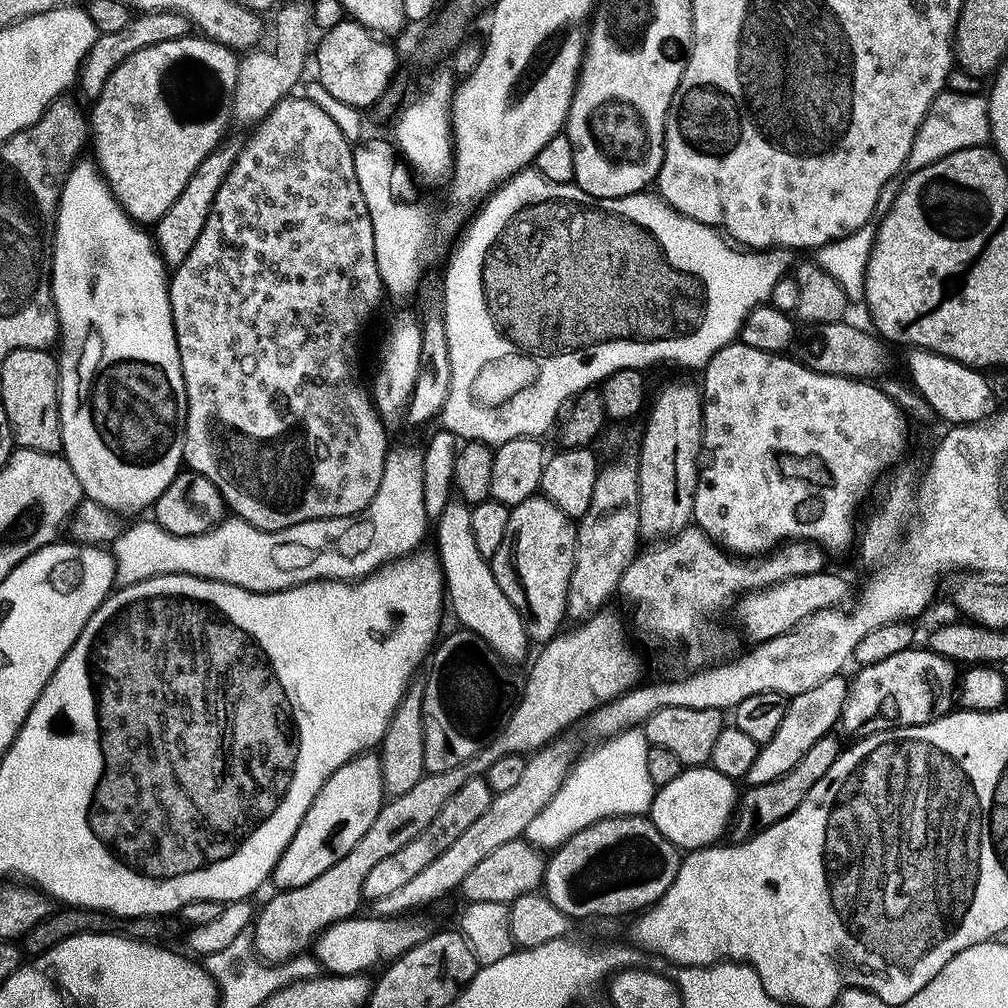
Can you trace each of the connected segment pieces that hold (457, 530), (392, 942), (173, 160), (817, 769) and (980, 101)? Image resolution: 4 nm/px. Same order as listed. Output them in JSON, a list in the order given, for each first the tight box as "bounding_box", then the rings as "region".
[{"bounding_box":[434,503,530,662],"region":[[[455,503],[446,505],[440,521],[434,524],[434,552],[444,571],[444,587],[450,612],[464,623],[461,625],[467,631],[482,637],[503,660],[517,662],[527,654],[530,647],[523,618],[495,581],[491,563],[482,554],[478,554],[478,542],[474,542],[474,530],[470,526],[472,514],[469,505]]]},{"bounding_box":[314,914,430,976],"region":[[[357,914],[348,920],[339,920],[330,925],[325,932],[321,932],[314,941],[314,955],[321,969],[325,973],[333,976],[358,976],[361,974],[371,973],[371,968],[375,964],[383,965],[385,962],[391,962],[400,956],[406,950],[410,950],[414,946],[418,946],[418,942],[422,942],[430,934],[430,928],[424,924],[419,924],[416,920],[408,920],[412,918],[385,918],[375,914]]]},{"bounding_box":[90,34,240,226],"region":[[[189,34],[170,42],[158,42],[154,46],[146,46],[142,50],[130,54],[130,58],[126,58],[126,62],[122,62],[122,66],[118,66],[118,70],[114,70],[114,74],[110,74],[110,78],[106,78],[106,86],[102,86],[102,94],[91,105],[90,148],[96,151],[94,163],[108,183],[108,189],[124,208],[124,213],[137,224],[141,226],[155,225],[156,221],[166,214],[170,206],[173,206],[175,199],[182,193],[191,176],[198,170],[199,164],[215,151],[221,141],[225,139],[223,137],[224,131],[230,128],[232,119],[232,99],[234,98],[234,86],[238,82],[239,69],[240,61],[237,53],[228,45],[210,40],[203,34]]]},{"bounding_box":[730,734,842,841],"region":[[[829,734],[818,738],[818,742],[814,742],[814,746],[810,746],[810,750],[802,754],[802,758],[798,758],[796,765],[786,774],[782,774],[782,778],[745,787],[745,792],[743,789],[730,824],[730,836],[733,841],[749,840],[761,828],[769,828],[782,822],[782,818],[794,814],[794,810],[802,806],[802,798],[810,794],[810,786],[814,786],[814,782],[818,782],[818,778],[822,778],[822,774],[826,774],[826,770],[830,770],[830,766],[834,766],[834,762],[840,757],[842,744],[834,737],[835,735]]]},{"bounding_box":[903,90,989,172],"region":[[[945,90],[936,95],[922,126],[918,126],[918,134],[914,134],[903,171],[917,172],[963,148],[987,145],[989,140],[987,99],[983,95],[975,96],[972,92]]]}]

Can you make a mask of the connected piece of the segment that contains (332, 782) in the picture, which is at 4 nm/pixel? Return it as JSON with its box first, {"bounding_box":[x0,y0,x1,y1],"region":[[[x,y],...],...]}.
{"bounding_box":[271,754,385,890],"region":[[[361,754],[334,770],[322,790],[318,790],[298,830],[294,830],[294,838],[290,838],[286,850],[272,867],[271,883],[276,883],[277,889],[287,890],[314,882],[314,878],[330,870],[338,858],[350,854],[354,842],[358,842],[358,838],[370,830],[370,822],[378,818],[378,810],[385,799],[379,755]]]}

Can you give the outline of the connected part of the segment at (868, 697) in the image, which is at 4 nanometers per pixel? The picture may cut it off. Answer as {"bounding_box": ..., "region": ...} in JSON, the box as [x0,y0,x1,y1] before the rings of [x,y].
{"bounding_box":[839,646,958,738],"region":[[[913,646],[893,654],[885,661],[866,665],[859,669],[856,677],[851,677],[848,686],[846,706],[840,715],[839,731],[844,731],[848,738],[869,736],[875,732],[885,732],[891,728],[909,728],[919,724],[930,724],[940,716],[946,716],[954,708],[954,693],[958,688],[957,665],[953,661],[933,652],[927,646]]]}

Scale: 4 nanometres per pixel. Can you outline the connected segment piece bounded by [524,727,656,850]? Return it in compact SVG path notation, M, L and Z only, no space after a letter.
M627 728L597 744L600 745L575 761L559 790L527 826L524 838L533 847L554 850L596 821L651 811L656 787L647 773L646 754L650 745L643 731Z

